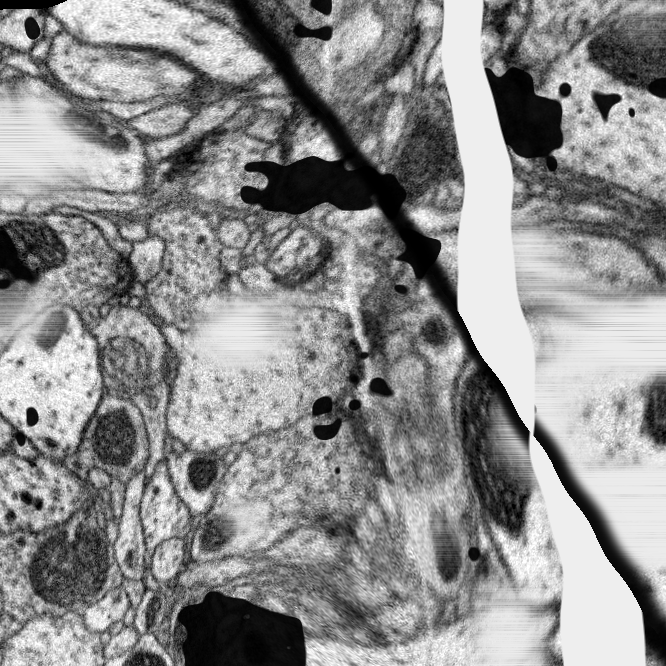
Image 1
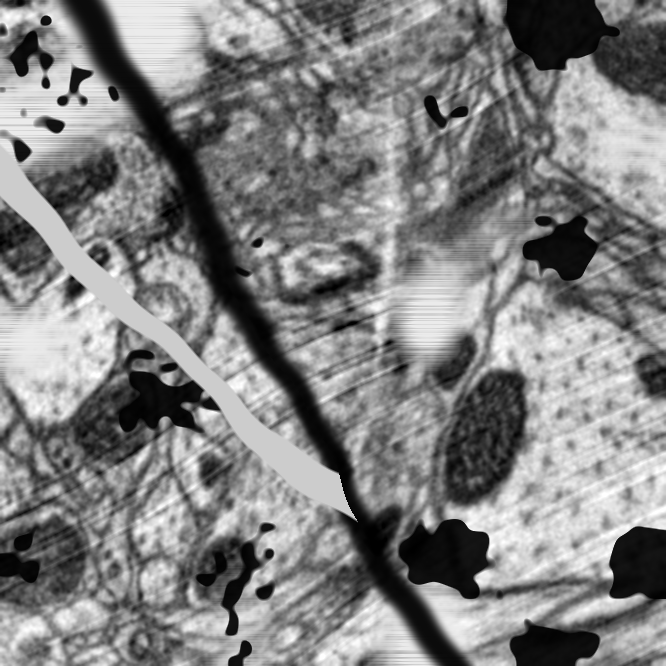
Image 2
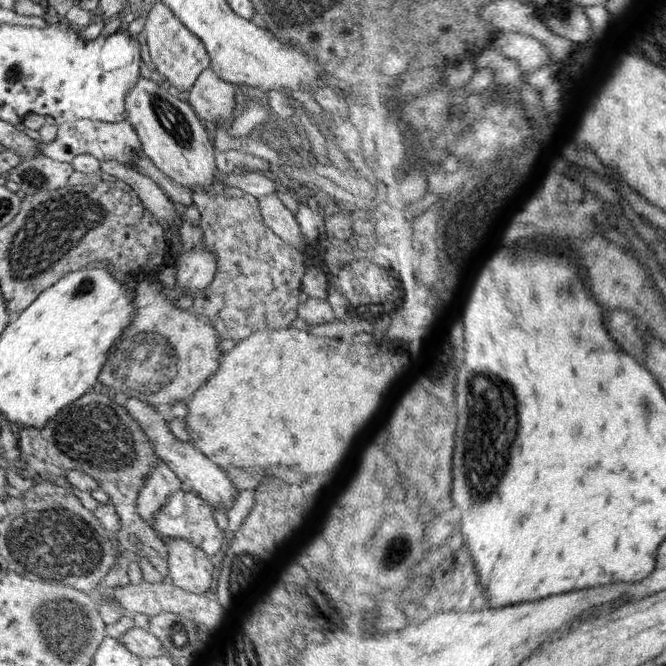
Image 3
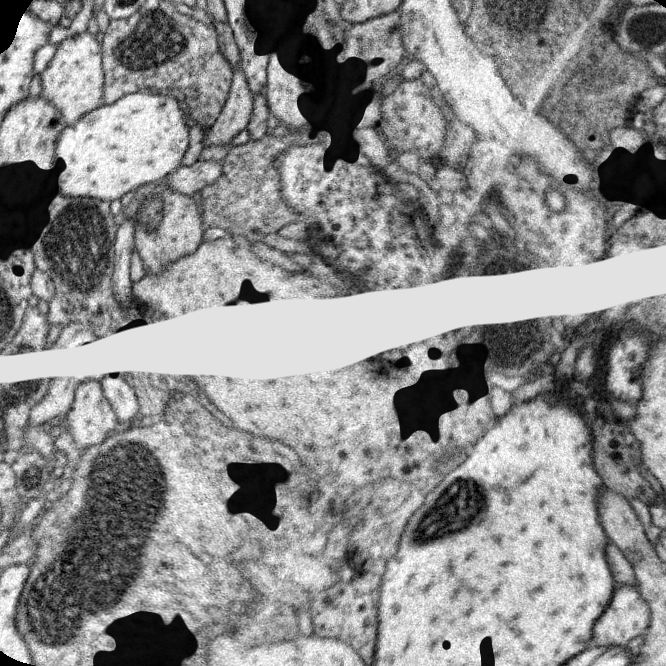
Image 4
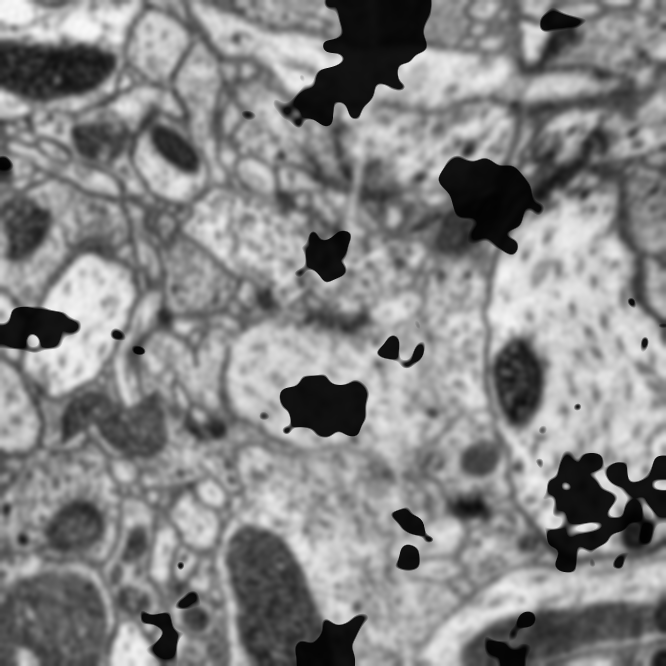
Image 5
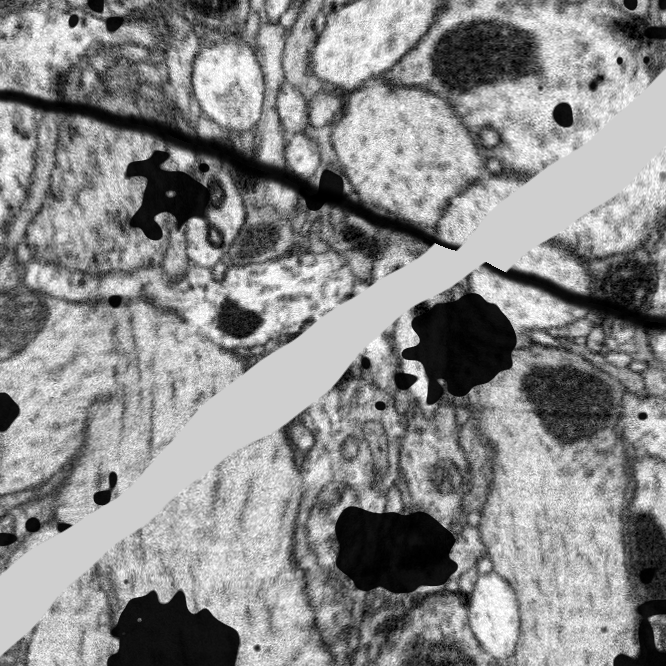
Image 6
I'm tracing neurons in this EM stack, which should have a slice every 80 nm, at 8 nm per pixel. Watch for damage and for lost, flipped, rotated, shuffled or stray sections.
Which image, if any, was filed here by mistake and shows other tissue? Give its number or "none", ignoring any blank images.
6

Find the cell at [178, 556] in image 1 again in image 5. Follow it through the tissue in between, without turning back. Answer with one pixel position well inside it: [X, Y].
[199, 527]

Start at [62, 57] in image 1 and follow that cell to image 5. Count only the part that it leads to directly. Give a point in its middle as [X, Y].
[156, 44]

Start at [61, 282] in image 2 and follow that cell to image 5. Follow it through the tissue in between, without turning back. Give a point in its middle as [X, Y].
[82, 317]

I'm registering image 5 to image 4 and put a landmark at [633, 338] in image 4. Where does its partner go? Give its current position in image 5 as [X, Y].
[577, 124]

